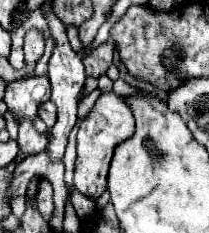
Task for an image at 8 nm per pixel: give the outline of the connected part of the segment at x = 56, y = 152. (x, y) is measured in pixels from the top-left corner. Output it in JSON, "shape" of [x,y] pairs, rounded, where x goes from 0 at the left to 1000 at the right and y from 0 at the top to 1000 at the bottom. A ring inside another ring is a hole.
{"shape":[[[239,82],[239,133],[258,133],[268,193],[258,193],[258,227],[249,227],[239,270],[230,270],[230,339],[249,365],[239,433],[278,468],[278,511],[268,511],[258,545],[239,554],[239,605],[220,622],[220,657],[230,657],[239,691],[287,691],[306,674],[325,579],[335,579],[344,545],[364,536],[364,451],[373,451],[373,416],[383,416],[383,391],[392,391],[392,365],[411,339],[411,313],[402,313],[392,245],[344,219],[325,159],[316,159],[316,133],[297,133],[297,99],[278,99],[278,82]]]}

